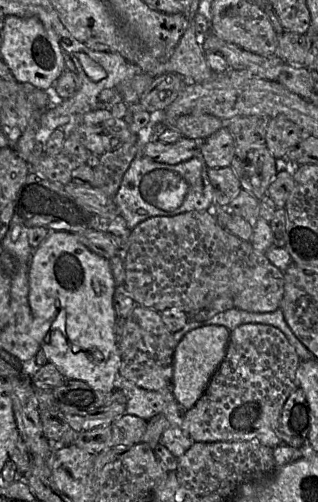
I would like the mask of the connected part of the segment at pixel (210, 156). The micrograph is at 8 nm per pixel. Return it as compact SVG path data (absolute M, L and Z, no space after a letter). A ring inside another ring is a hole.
M225 125L201 142L201 157L208 168L231 166L236 141Z

